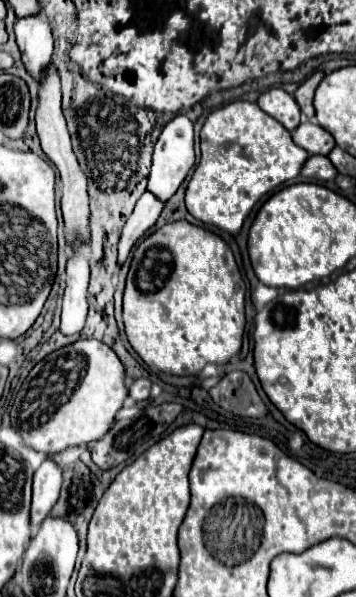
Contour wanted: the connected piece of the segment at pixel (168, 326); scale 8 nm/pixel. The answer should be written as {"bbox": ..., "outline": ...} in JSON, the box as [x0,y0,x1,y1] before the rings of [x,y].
{"bbox":[122,220,244,376],"outline":[[[184,220],[164,224],[134,250],[122,316],[128,342],[158,372],[194,376],[210,362],[226,364],[242,346],[244,294],[234,254],[220,236]]]}

